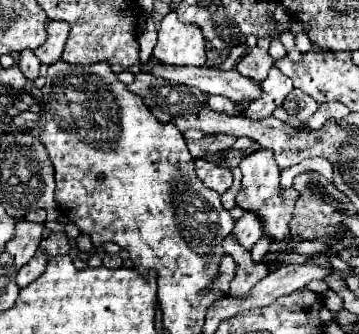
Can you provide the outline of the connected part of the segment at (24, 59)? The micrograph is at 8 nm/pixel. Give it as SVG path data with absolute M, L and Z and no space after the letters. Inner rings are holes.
M22 50L20 58L18 58L18 68L22 70L22 74L26 78L38 78L38 68L40 68L40 60L34 56L32 50Z

